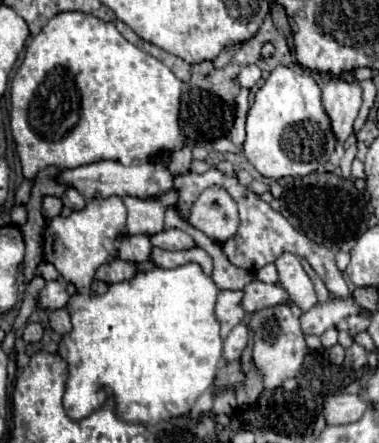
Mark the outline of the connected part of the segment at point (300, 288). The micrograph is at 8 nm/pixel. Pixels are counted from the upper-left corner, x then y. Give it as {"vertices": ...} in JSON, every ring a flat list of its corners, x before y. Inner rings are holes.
{"vertices":[[284,252,276,258,274,266,278,270,278,284,282,288,286,288,286,292,290,292,290,300,302,312,306,312,306,310,314,308,314,304,318,304,314,284,308,278,308,274,304,272,298,256,294,256,290,252]]}

